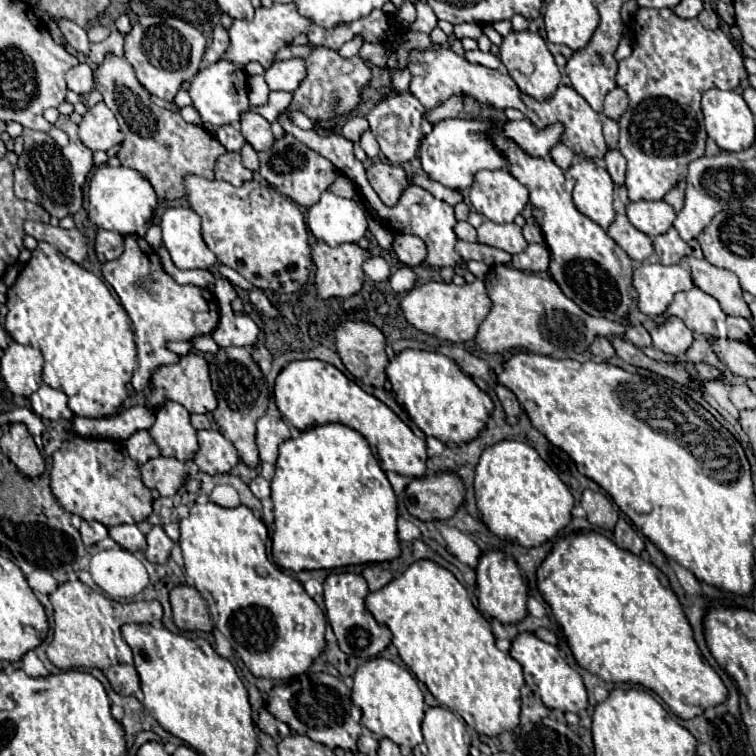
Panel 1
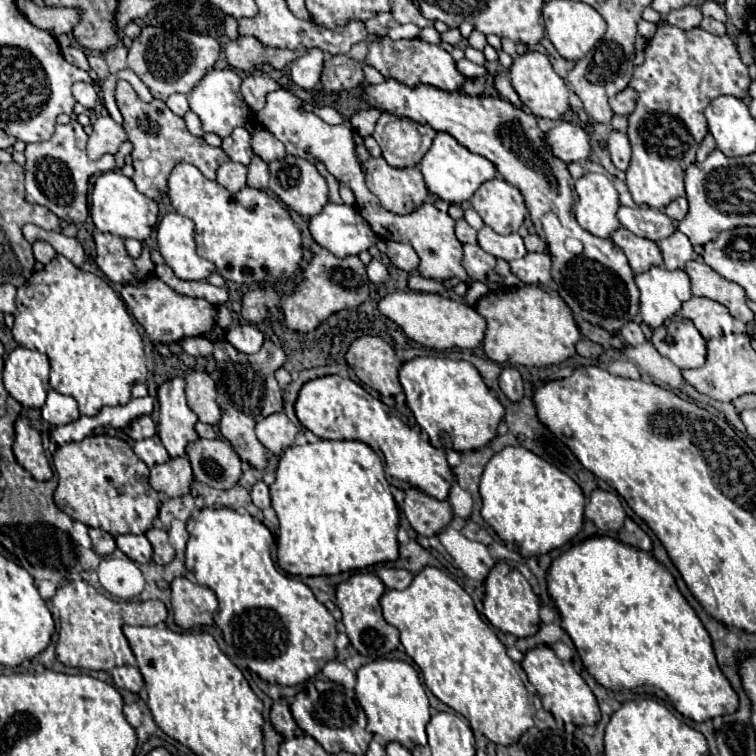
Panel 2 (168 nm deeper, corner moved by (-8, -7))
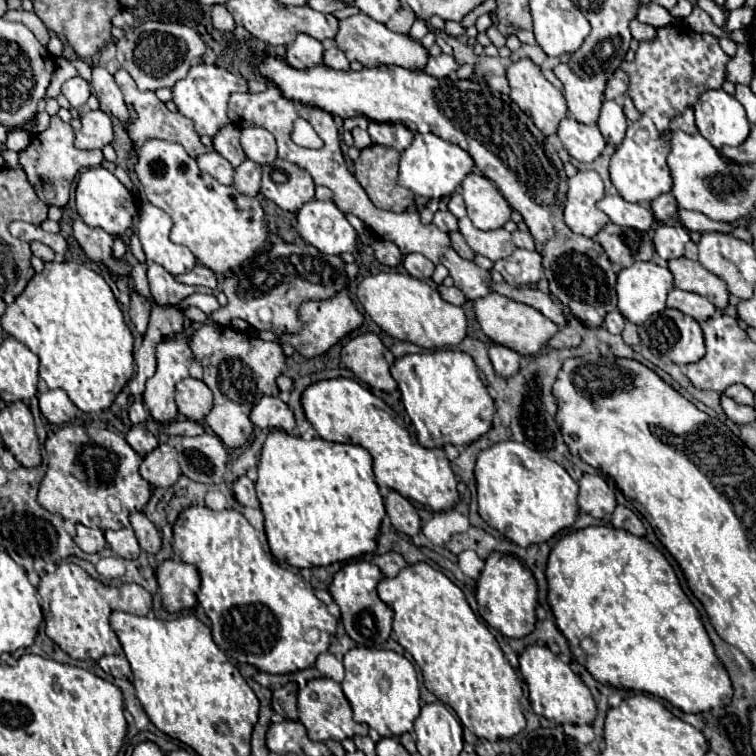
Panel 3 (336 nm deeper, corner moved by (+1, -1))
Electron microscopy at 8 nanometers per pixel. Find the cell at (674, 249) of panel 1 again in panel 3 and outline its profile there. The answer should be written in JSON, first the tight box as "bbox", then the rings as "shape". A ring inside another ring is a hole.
{"bbox":[653,224,689,260],"shape":[[[659,224],[659,228],[655,230],[655,236],[653,236],[655,250],[663,260],[681,258],[683,248],[685,248],[687,242],[689,242],[689,234],[687,234],[687,230],[683,226]]]}

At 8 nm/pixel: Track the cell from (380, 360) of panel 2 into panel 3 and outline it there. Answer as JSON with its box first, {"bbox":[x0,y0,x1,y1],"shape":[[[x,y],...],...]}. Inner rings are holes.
{"bbox":[341,334,397,392],"shape":[[[361,334],[349,340],[341,350],[341,362],[373,390],[393,392],[397,388],[385,360],[385,346],[375,334]]]}

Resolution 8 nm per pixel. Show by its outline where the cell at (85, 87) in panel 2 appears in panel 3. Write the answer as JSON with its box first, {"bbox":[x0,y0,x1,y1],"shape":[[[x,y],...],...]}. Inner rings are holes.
{"bbox":[63,76,91,108],"shape":[[[75,76],[75,78],[69,78],[67,82],[63,82],[63,96],[69,100],[69,104],[73,108],[85,106],[89,94],[91,94],[89,82],[83,80],[81,76]]]}

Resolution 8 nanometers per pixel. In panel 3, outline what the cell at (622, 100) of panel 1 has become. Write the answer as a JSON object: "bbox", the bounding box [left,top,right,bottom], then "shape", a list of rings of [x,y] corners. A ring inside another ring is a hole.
{"bbox":[605,68,629,100],"shape":[[[617,68],[605,86],[605,98],[615,100],[623,96],[627,92],[627,86],[629,86],[629,76],[621,68]]]}

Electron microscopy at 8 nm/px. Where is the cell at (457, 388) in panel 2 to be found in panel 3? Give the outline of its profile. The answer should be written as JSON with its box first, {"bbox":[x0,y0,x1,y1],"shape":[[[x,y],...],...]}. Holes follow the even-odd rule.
{"bbox":[391,350,495,448],"shape":[[[435,350],[423,354],[407,354],[397,358],[391,374],[399,384],[401,402],[411,418],[417,440],[425,448],[445,444],[471,444],[485,436],[491,428],[495,406],[487,386],[479,378],[479,370],[467,352]]]}

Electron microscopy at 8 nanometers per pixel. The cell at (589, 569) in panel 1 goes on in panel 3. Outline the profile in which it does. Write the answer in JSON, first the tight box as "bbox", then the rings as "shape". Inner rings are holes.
{"bbox":[547,526,733,712],"shape":[[[587,526],[583,530],[577,530],[577,532],[571,532],[567,536],[563,536],[551,550],[549,554],[549,562],[547,562],[547,582],[549,582],[549,606],[555,614],[555,622],[559,626],[559,630],[563,632],[563,636],[567,638],[569,642],[569,648],[573,652],[573,656],[581,662],[581,648],[579,648],[579,640],[581,638],[591,638],[595,640],[597,644],[597,654],[595,656],[587,656],[585,658],[585,668],[591,672],[591,676],[601,682],[601,684],[609,684],[609,686],[615,686],[615,688],[623,688],[623,690],[635,690],[635,692],[647,692],[647,694],[653,694],[653,696],[659,696],[667,702],[671,702],[675,708],[683,710],[683,712],[705,712],[705,710],[711,710],[711,708],[723,708],[727,706],[727,702],[731,702],[731,696],[733,696],[733,686],[731,686],[731,680],[729,680],[729,674],[725,670],[725,666],[721,664],[721,660],[717,658],[715,650],[713,650],[713,644],[705,632],[705,626],[701,622],[701,614],[699,610],[691,604],[691,600],[687,598],[687,594],[683,592],[679,580],[677,580],[677,574],[673,570],[673,566],[669,564],[669,560],[645,538],[639,538],[639,536],[633,536],[625,530],[617,530],[613,526]]]}

